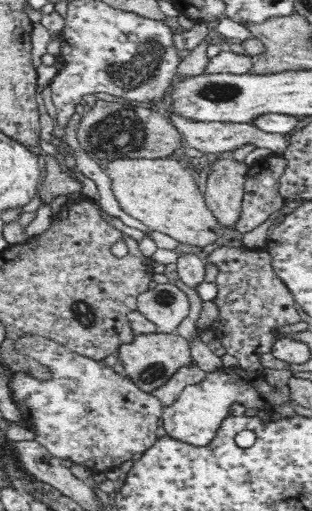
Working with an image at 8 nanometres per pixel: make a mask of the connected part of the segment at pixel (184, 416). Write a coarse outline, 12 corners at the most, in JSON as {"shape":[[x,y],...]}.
{"shape":[[208,372],[163,406],[175,440],[204,447],[228,407],[270,409],[289,397],[261,372]]}

